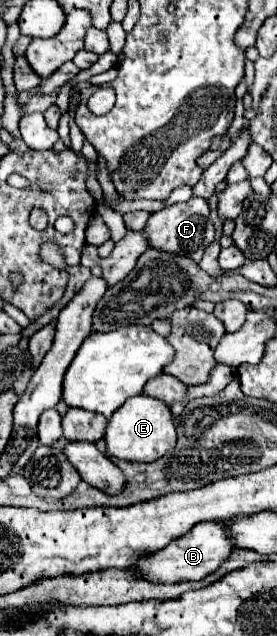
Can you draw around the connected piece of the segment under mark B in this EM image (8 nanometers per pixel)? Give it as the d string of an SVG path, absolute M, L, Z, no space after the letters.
M201 522L195 524L187 534L169 542L163 550L143 554L131 568L137 570L137 576L159 582L159 584L177 584L185 580L203 580L207 574L215 572L231 554L233 542L227 534L229 526L225 522Z

